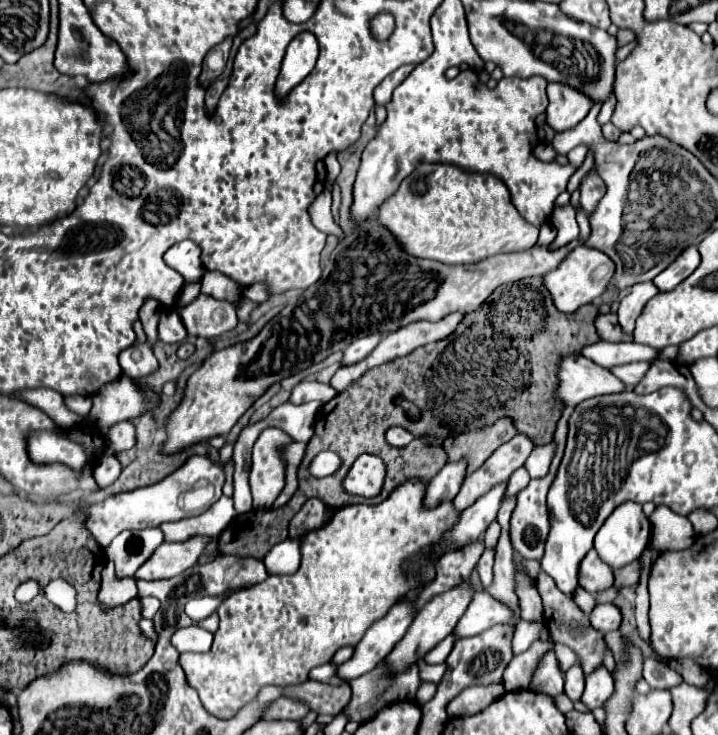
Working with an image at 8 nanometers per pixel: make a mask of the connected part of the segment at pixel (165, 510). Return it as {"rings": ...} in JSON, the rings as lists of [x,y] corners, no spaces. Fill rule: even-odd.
{"rings":[[[193,455],[189,463],[185,463],[181,469],[165,477],[165,481],[159,481],[157,485],[133,489],[127,493],[111,495],[99,503],[81,503],[79,511],[87,517],[85,529],[89,529],[95,543],[105,551],[109,547],[109,541],[113,541],[121,531],[125,529],[147,529],[147,527],[159,527],[165,521],[177,521],[183,517],[191,517],[197,513],[203,513],[209,505],[213,505],[221,497],[221,487],[225,483],[225,471],[221,467],[213,467],[213,461],[207,457]],[[191,487],[213,487],[213,499],[205,497],[203,507],[193,507],[187,499]]]}

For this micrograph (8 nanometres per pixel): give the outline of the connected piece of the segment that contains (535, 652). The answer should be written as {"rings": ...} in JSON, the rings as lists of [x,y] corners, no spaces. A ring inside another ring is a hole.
{"rings":[[[535,641],[535,643],[531,643],[531,647],[525,653],[513,657],[513,661],[509,663],[509,667],[503,673],[505,691],[527,689],[529,681],[533,677],[533,669],[537,667],[537,661],[541,659],[541,653],[547,653],[549,649],[553,649],[553,643]]]}

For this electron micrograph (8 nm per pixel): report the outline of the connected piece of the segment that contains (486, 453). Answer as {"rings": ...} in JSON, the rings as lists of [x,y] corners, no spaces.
{"rings":[[[503,417],[493,425],[447,437],[443,445],[449,461],[457,461],[457,457],[469,457],[469,473],[473,473],[495,453],[499,445],[513,439],[515,435],[517,429],[513,425],[513,419]]]}

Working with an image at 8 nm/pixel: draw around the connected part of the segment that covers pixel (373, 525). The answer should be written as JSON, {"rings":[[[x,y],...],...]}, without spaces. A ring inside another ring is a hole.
{"rings":[[[411,477],[405,481],[405,485],[393,489],[393,493],[379,505],[359,503],[341,507],[325,527],[307,533],[301,545],[301,567],[293,575],[267,577],[265,581],[233,593],[223,601],[223,605],[217,609],[219,629],[213,635],[215,639],[211,651],[183,653],[179,659],[187,675],[187,683],[197,689],[203,707],[211,715],[231,719],[243,705],[253,701],[263,685],[297,685],[307,681],[309,671],[329,663],[339,647],[357,645],[365,631],[375,621],[385,617],[389,607],[395,605],[399,597],[419,585],[435,581],[433,561],[419,565],[413,573],[409,573],[405,567],[411,557],[427,555],[433,547],[437,547],[437,543],[443,541],[441,537],[455,525],[459,511],[455,511],[451,501],[439,507],[425,507],[425,489],[427,481]]]}

